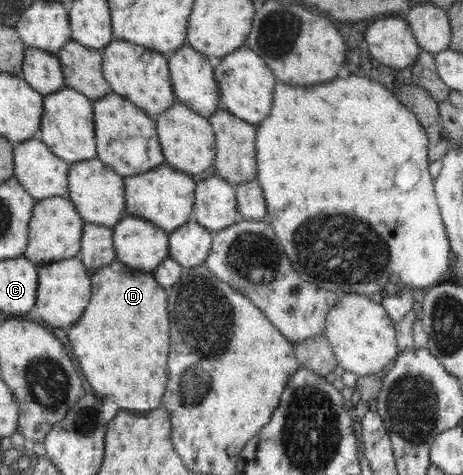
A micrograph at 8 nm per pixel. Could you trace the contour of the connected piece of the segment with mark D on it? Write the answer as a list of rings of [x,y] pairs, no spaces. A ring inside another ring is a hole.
[[[119,261],[91,274],[92,303],[86,315],[70,329],[74,355],[88,383],[104,397],[114,397],[120,409],[155,410],[168,385],[170,313],[168,291],[151,274]]]

